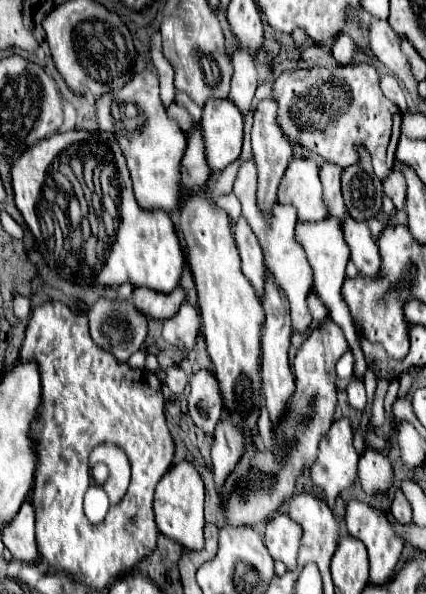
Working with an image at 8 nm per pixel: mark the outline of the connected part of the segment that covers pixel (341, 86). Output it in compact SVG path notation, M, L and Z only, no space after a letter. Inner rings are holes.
M346 65L328 69L296 69L284 71L274 85L274 99L278 101L278 121L290 141L298 141L324 161L334 161L342 169L354 165L360 157L358 149L366 149L372 167L380 179L386 177L394 163L396 143L400 137L400 111L384 97L380 89L380 73L368 65ZM394 109L394 117L392 117ZM396 123L396 125L394 125ZM394 133L392 149L390 139Z

